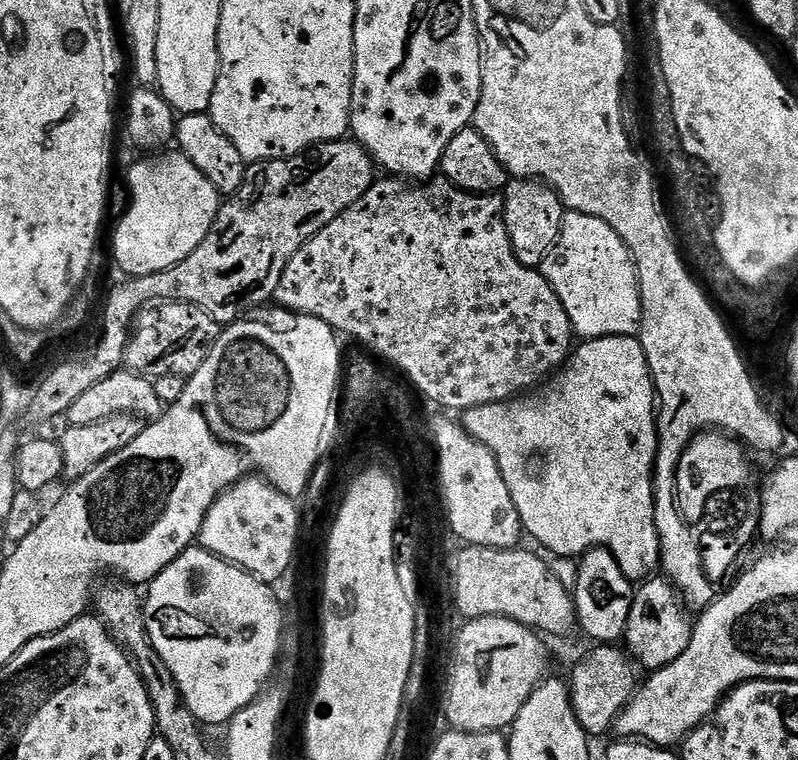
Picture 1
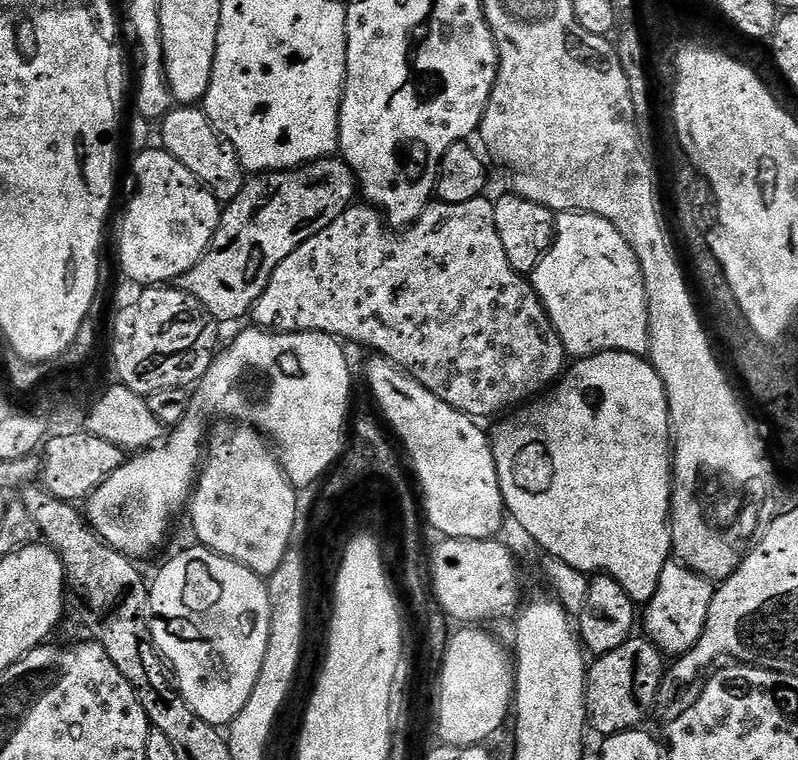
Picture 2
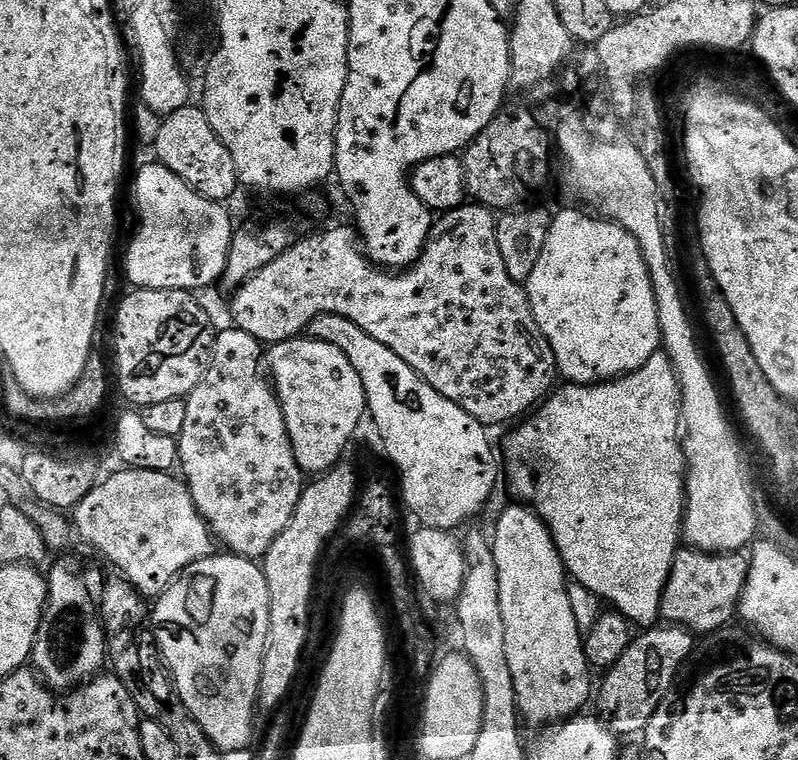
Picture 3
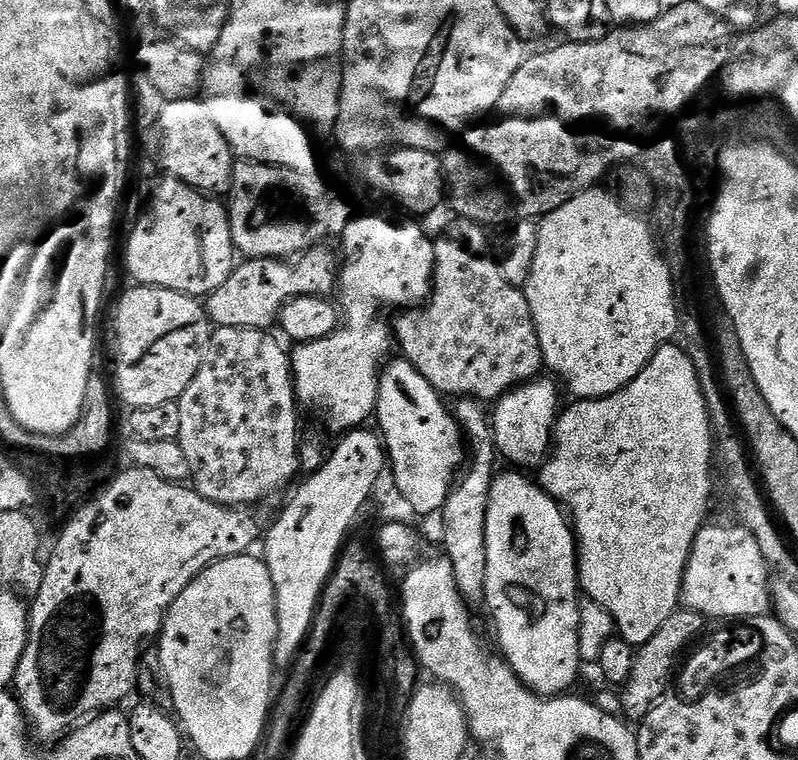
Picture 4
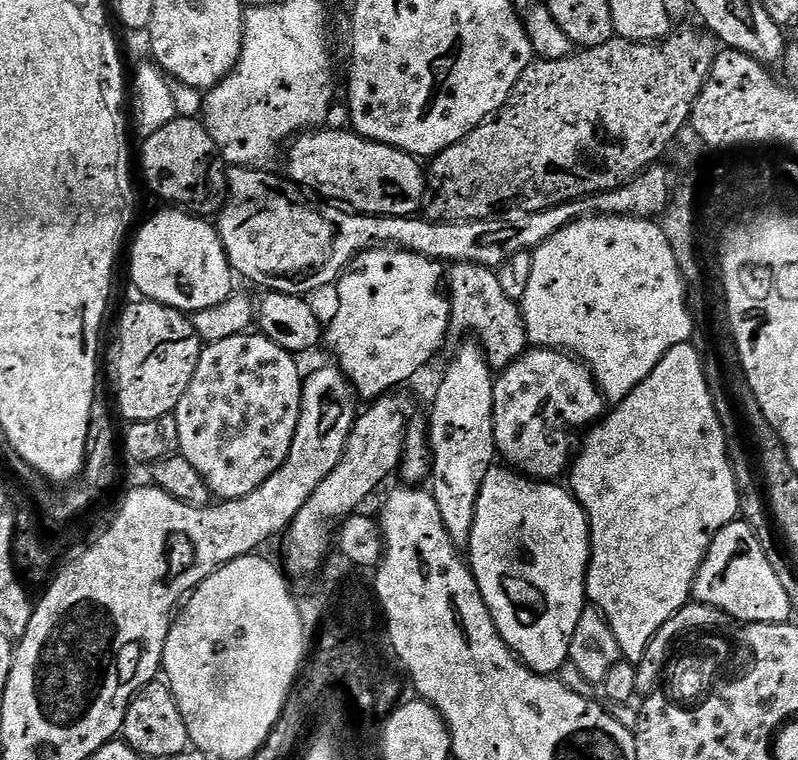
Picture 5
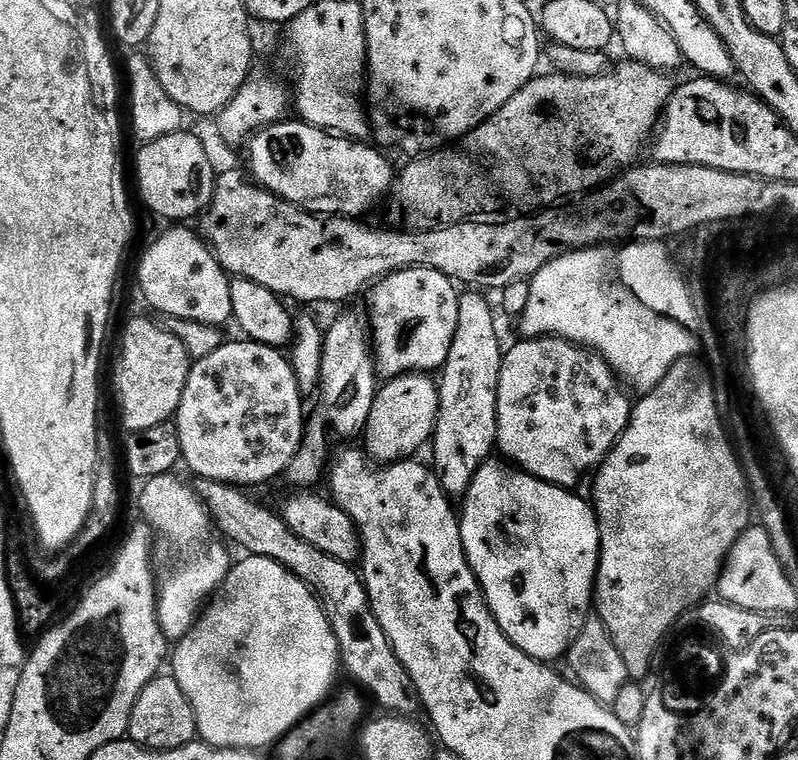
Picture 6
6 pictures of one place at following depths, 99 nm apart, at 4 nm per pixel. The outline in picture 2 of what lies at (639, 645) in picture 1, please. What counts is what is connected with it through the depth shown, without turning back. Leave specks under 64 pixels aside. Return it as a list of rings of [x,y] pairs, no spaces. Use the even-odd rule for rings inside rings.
[[[669,559],[666,566],[662,566],[662,578],[658,578],[658,590],[654,590],[654,598],[650,598],[648,604],[642,608],[642,628],[644,624],[643,635],[651,640],[665,657],[679,658],[692,649],[702,638],[702,630],[706,626],[706,618],[710,614],[710,602],[714,591],[713,581],[704,576],[699,576],[694,570],[690,570],[679,560]]]

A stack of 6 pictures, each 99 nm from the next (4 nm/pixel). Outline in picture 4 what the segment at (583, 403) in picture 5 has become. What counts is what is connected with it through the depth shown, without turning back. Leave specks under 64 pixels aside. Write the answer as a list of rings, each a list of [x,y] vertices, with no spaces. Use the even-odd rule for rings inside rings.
[[[544,379],[529,380],[527,384],[519,384],[501,396],[494,404],[496,413],[493,411],[490,416],[492,439],[496,442],[499,455],[503,459],[505,456],[512,463],[509,465],[520,470],[539,469],[547,461],[554,444],[556,418],[562,411],[562,403],[560,392],[556,389],[557,381]]]

